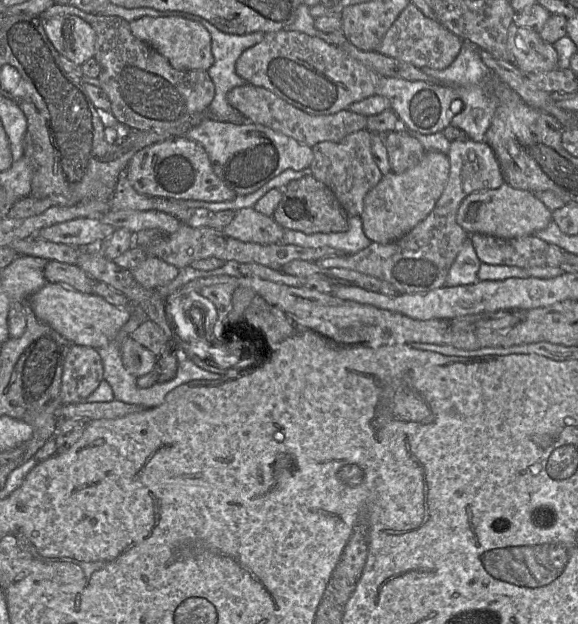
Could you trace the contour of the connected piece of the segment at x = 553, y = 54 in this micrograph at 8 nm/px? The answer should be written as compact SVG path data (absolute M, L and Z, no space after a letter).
M512 24L508 30L507 47L513 55L514 65L523 74L558 69L558 54L556 49L552 44L545 42L538 32Z

